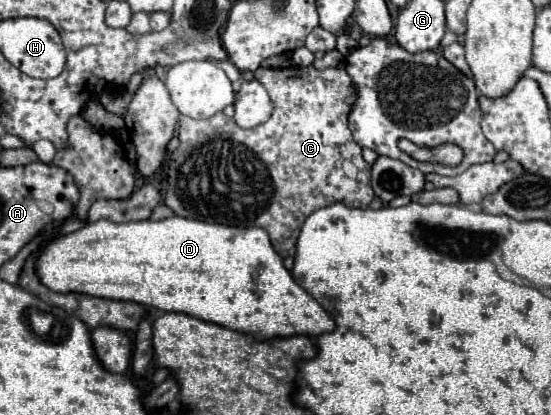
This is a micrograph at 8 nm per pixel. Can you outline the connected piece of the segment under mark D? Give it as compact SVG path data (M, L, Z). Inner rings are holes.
M180 216L164 218L160 222L140 220L126 224L98 220L54 240L54 244L42 252L42 260L38 260L38 276L42 276L42 284L54 292L86 292L88 296L154 306L162 312L184 312L218 326L252 334L258 340L294 334L320 336L322 332L334 330L334 320L294 282L262 228L210 224Z

